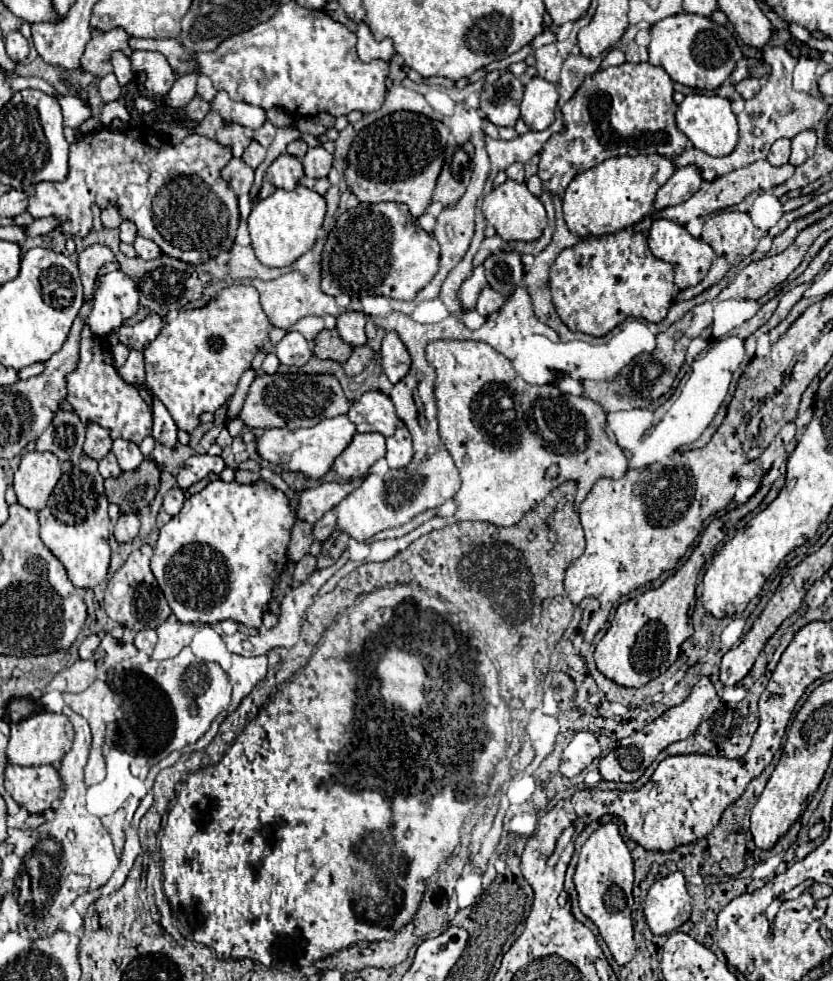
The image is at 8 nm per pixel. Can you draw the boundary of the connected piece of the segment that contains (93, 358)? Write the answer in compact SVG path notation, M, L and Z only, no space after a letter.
M89 326L83 328L81 334L81 358L75 372L67 376L67 402L73 406L75 414L87 422L95 422L103 428L111 430L113 440L123 438L135 444L141 444L143 438L151 436L151 424L153 424L153 412L145 404L145 400L139 396L139 390L127 382L121 380L113 366L113 358L109 352L109 346L101 342L99 336L89 332Z

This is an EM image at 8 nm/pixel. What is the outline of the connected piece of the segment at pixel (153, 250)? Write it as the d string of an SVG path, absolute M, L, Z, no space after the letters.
M137 236L137 240L135 240L133 246L135 246L139 258L143 258L143 260L153 260L153 258L161 256L161 248L153 240L149 240L149 238Z

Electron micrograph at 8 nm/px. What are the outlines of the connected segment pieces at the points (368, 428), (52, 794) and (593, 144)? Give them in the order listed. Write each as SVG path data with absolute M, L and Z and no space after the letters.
M365 392L351 404L347 416L355 422L357 432L379 432L387 438L397 428L395 406L383 392Z
M9 764L5 770L5 790L31 814L43 814L51 808L53 800L59 798L61 788L61 778L53 766L23 768Z
M625 62L621 66L595 72L585 78L575 96L561 108L563 130L553 134L539 154L541 162L537 176L541 178L543 188L561 196L573 176L607 158L661 154L673 160L689 146L689 138L677 128L675 110L673 82L665 72L661 72L661 68L649 62Z

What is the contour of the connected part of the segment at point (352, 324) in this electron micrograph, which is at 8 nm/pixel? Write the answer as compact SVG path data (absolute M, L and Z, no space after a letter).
M343 312L337 316L337 330L347 344L361 346L367 342L365 322L367 316L363 312Z

